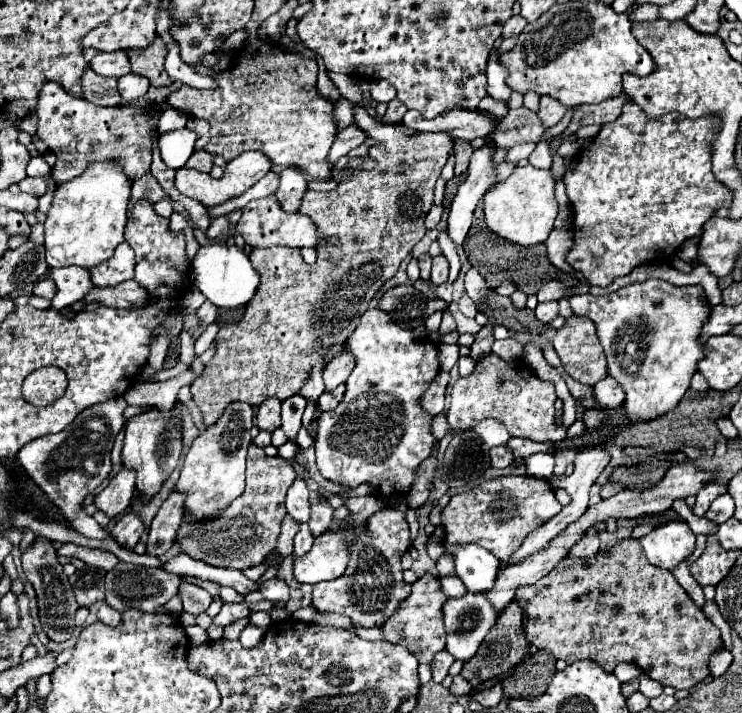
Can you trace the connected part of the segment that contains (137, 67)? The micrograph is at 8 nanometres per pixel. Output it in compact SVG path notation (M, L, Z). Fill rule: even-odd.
M158 35L144 49L126 49L126 55L132 63L132 73L148 77L152 87L166 87L172 83L164 71L166 45L162 43L162 39Z

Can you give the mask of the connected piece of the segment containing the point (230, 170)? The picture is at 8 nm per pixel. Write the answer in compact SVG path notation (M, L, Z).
M246 151L242 155L238 155L236 159L232 159L226 169L224 169L224 177L220 179L212 179L208 173L200 173L200 171L194 171L194 169L178 169L176 171L176 187L182 195L202 203L204 207L218 207L234 197L240 197L244 191L248 191L258 179L262 179L268 171L272 169L270 165L270 159L264 157L264 153L258 153L258 151Z

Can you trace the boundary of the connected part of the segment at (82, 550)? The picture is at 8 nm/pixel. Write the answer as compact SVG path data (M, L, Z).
M66 543L58 549L58 555L68 555L68 557L76 557L76 559L82 559L86 565L92 565L92 567L98 567L98 569L104 569L104 571L112 571L120 559L108 551L102 551L102 549L88 549L88 547L78 547L74 543Z

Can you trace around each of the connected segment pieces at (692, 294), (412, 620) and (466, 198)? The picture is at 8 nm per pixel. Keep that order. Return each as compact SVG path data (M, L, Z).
M648 279L602 297L594 297L590 293L576 295L570 299L570 305L574 315L586 315L596 323L600 343L608 357L608 375L614 377L626 393L622 403L626 421L654 421L678 407L686 389L690 387L690 377L696 371L696 363L704 357L704 345L698 343L698 335L708 317L708 309L704 307L704 289L700 285L676 287L660 279Z
M426 573L412 583L412 593L402 601L394 615L384 623L384 639L406 647L420 663L432 663L432 657L446 647L446 629L442 621L442 609L448 597L442 591L440 579Z
M490 145L480 147L472 153L468 177L458 187L458 193L452 199L450 215L448 215L448 235L456 245L464 243L468 229L470 229L470 223L472 223L472 213L474 213L478 201L494 185L496 169L492 167L490 157L492 157Z

